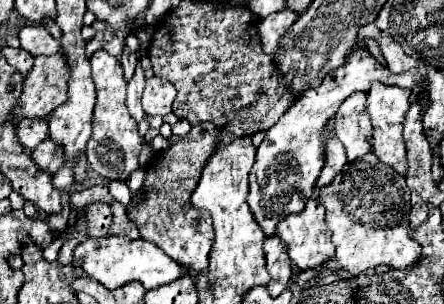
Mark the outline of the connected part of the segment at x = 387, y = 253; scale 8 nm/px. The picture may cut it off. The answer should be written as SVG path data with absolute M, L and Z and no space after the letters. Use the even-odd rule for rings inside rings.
M370 151L358 161L346 163L334 183L320 187L318 199L326 207L326 225L332 231L332 243L336 247L336 261L342 269L358 275L378 265L390 265L394 269L410 269L420 257L420 245L410 237L408 213L410 191L402 175L396 175L386 163ZM400 199L406 203L398 207Z

